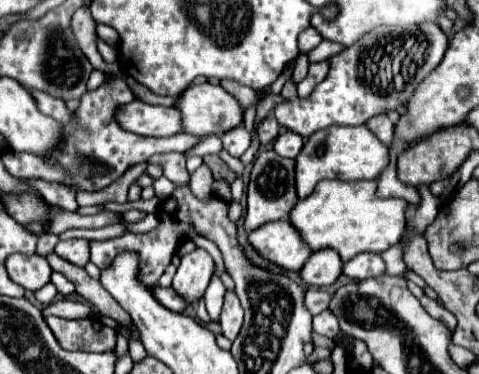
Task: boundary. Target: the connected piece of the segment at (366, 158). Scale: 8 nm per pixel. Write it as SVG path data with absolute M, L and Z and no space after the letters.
M335 125L333 129L321 129L305 141L301 153L297 155L295 167L297 195L299 199L309 197L321 179L345 179L345 181L377 179L381 171L389 165L389 161L391 161L389 147L381 143L365 125L361 127Z

